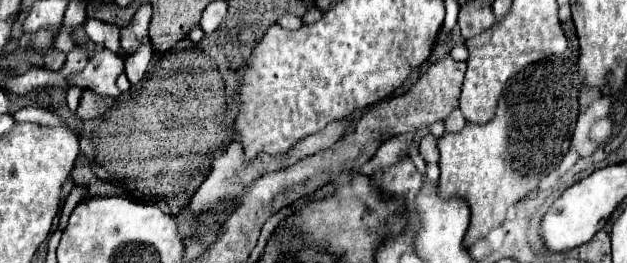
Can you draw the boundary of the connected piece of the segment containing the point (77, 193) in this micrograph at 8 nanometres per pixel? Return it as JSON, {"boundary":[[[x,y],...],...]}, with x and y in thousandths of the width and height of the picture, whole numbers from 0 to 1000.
{"boundary":[[[118,703],[118,719],[112,726],[112,741],[105,749],[96,806],[94,859],[99,875],[105,867],[115,795],[131,764],[131,749],[137,741],[137,719],[128,703]]]}

